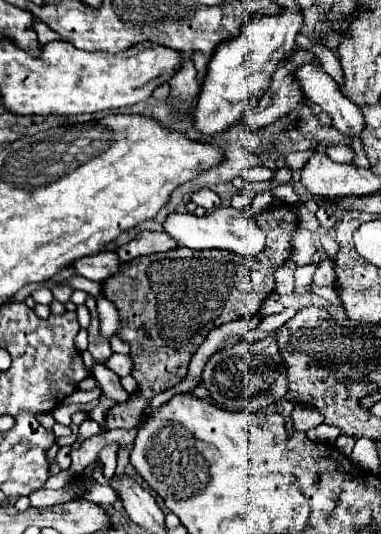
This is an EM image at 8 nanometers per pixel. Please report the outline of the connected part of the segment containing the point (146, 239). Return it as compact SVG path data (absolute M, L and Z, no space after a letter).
M163 231L163 233L139 233L131 243L123 245L117 249L117 255L123 255L125 261L139 257L139 255L149 255L149 253L159 253L177 247L177 243Z

